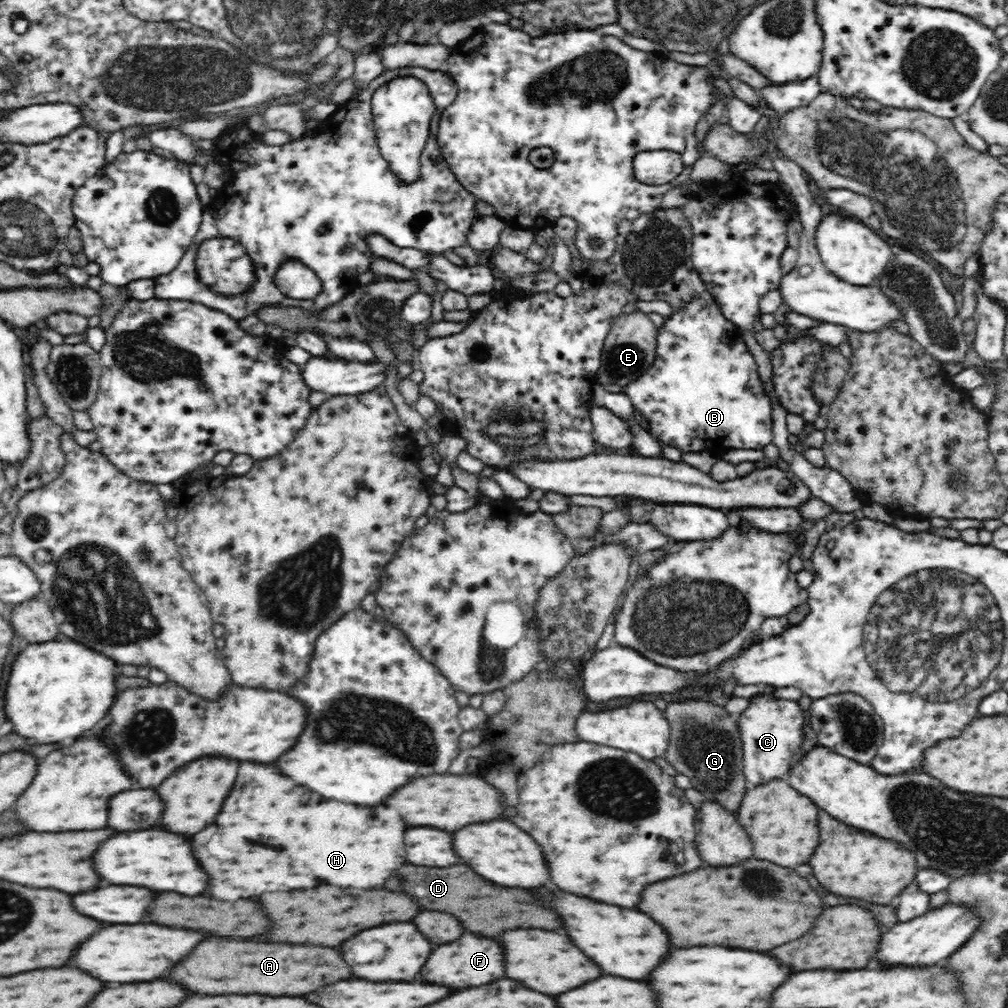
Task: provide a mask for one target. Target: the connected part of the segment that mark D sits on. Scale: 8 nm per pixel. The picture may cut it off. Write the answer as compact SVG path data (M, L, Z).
M406 864L392 872L392 876L386 880L386 888L412 896L424 911L452 914L462 922L464 930L470 930L470 934L496 938L498 934L502 934L502 930L514 930L514 926L544 930L556 930L558 926L562 926L562 922L558 922L558 914L554 914L554 910L546 910L546 906L538 906L538 902L534 902L534 894L530 894L528 890L500 890L502 886L478 878L478 874L474 874L464 864L454 868Z

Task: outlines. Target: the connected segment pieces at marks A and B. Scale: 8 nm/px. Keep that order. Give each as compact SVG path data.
M212 938L194 948L194 952L180 962L170 978L192 992L202 994L288 994L302 996L326 982L338 978L352 978L350 966L342 962L342 954L330 946L290 946L280 942L236 942L234 938Z
M710 296L692 300L682 312L674 312L670 320L658 330L658 346L655 364L651 370L622 388L634 408L638 408L648 420L652 432L668 446L680 452L702 452L710 444L722 448L742 448L762 451L773 444L773 407L770 392L760 381L758 366L752 354L746 350L744 337L730 320L726 320Z

